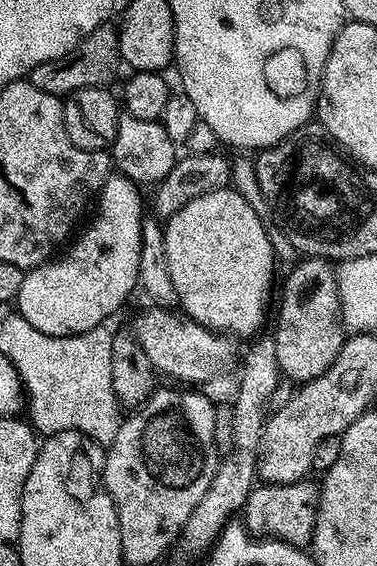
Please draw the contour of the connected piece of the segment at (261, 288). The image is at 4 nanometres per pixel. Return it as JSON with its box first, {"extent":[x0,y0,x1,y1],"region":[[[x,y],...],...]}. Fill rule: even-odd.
{"extent":[164,186,275,338],"region":[[[232,186],[191,198],[191,202],[184,204],[171,219],[164,221],[167,270],[175,286],[180,311],[188,319],[233,338],[253,338],[260,333],[257,331],[265,324],[269,295],[275,292],[273,244],[269,241],[269,232],[264,223],[266,221],[262,216]]]}

